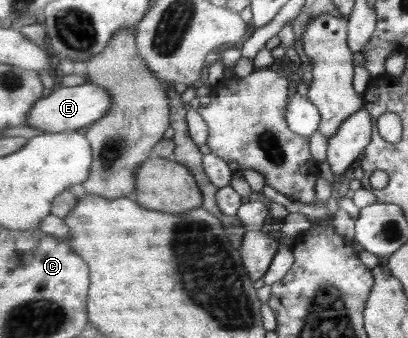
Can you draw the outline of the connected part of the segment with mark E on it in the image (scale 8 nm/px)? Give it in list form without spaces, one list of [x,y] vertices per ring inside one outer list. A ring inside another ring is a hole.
[[[92,83],[78,85],[78,87],[57,86],[54,91],[38,102],[28,113],[23,125],[35,127],[44,132],[60,133],[78,130],[81,127],[88,127],[97,122],[100,118],[109,113],[113,105],[113,97],[106,89],[100,88]]]

